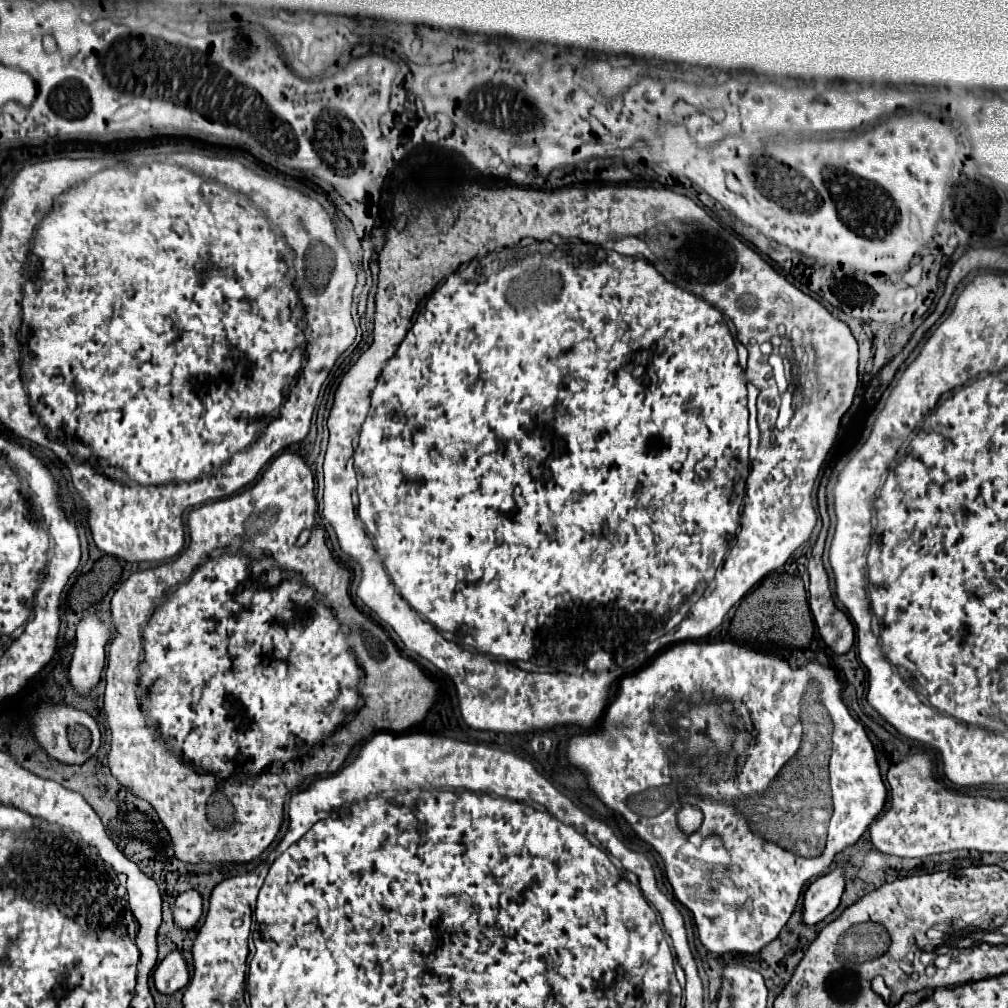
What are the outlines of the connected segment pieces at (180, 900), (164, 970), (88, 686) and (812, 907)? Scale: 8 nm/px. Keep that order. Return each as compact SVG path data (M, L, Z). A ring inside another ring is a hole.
M185 891L175 899L173 921L179 929L193 929L203 915L203 899L197 891Z
M179 951L169 953L155 969L155 987L163 995L173 995L189 983L189 971L183 955Z
M95 613L87 615L77 627L77 645L69 667L69 683L79 697L87 697L99 683L105 665L105 645L113 629Z
M839 865L829 875L815 879L803 895L803 923L817 925L827 915L831 915L841 901L843 889L845 889L843 865Z

